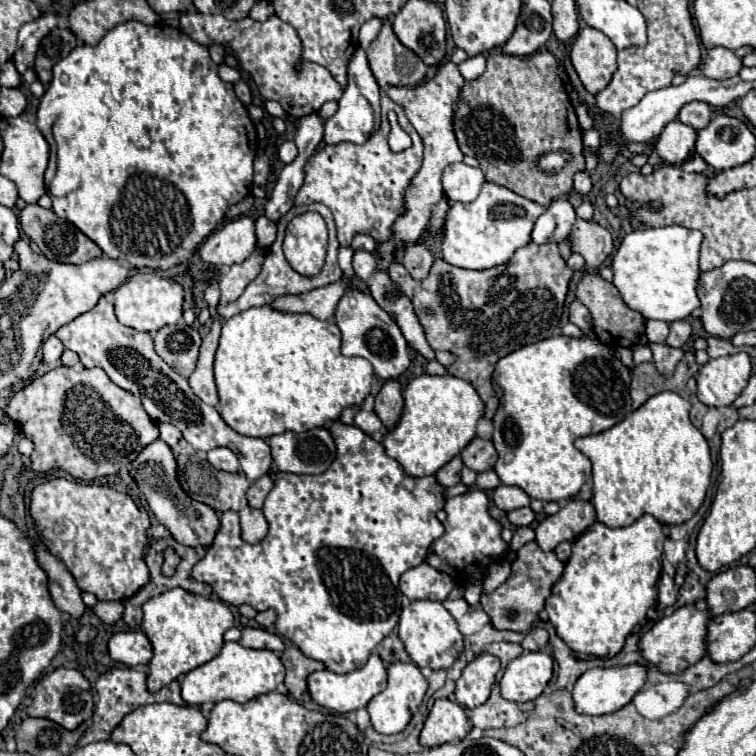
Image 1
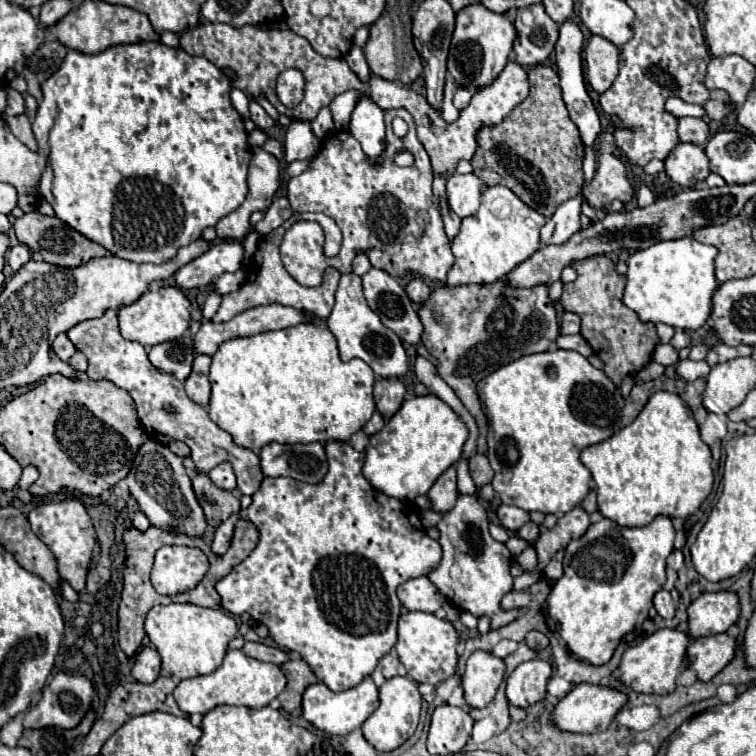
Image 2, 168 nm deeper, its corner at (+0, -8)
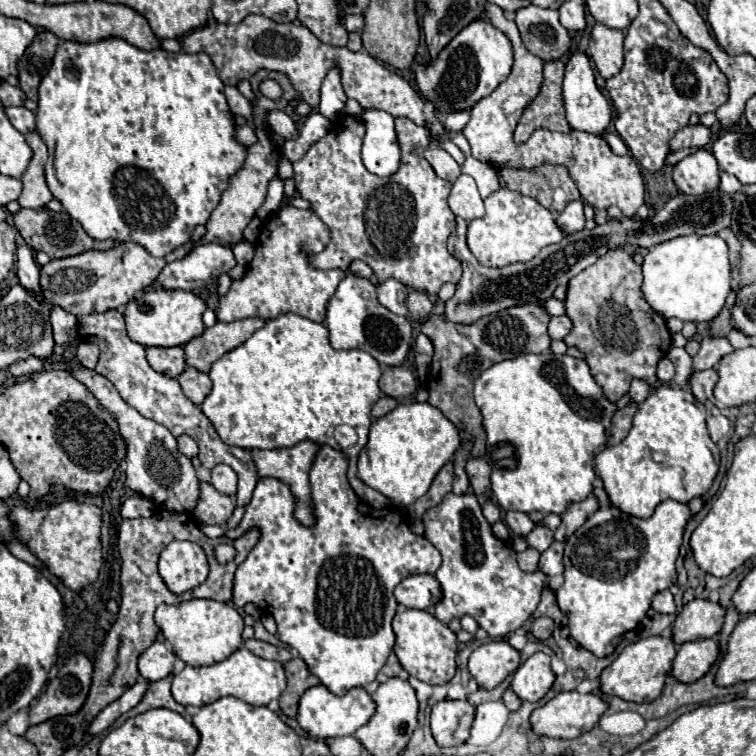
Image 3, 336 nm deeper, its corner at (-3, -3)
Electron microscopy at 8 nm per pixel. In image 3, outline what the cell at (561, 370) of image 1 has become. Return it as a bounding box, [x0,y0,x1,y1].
[474,353,616,515]

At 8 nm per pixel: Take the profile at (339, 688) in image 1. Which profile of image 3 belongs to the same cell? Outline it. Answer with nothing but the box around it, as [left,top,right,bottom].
[296,685,376,739]

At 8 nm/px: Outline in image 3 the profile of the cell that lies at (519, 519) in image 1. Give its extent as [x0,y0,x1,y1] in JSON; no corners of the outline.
[526,525,554,553]

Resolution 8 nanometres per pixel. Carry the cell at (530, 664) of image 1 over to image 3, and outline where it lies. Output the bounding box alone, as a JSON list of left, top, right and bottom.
[512,653,556,701]

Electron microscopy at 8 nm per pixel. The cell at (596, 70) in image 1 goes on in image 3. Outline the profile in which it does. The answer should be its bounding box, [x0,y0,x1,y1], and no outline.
[590,23,624,79]

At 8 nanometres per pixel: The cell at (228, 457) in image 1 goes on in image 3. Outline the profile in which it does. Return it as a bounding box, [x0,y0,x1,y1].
[212,465,236,495]

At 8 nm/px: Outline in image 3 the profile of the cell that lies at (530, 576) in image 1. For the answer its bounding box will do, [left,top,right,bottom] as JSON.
[518,547,540,571]

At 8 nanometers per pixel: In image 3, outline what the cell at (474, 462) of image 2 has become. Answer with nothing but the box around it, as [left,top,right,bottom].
[466,459,490,495]

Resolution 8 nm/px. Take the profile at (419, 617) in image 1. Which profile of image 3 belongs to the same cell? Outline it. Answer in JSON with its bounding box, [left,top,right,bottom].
[392,609,456,685]

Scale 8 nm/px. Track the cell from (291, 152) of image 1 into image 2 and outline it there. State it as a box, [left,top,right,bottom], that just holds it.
[285,120,319,160]

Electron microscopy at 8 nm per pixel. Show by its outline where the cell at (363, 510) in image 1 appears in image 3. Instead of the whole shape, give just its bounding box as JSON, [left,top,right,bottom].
[226,445,440,695]

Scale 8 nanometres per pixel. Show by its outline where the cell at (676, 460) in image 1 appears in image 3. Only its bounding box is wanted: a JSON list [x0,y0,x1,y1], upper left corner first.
[594,385,720,519]

